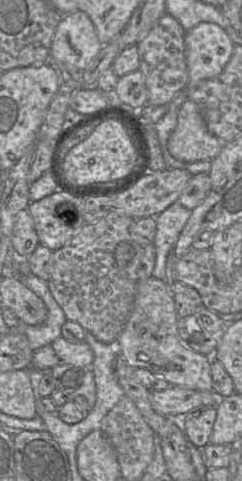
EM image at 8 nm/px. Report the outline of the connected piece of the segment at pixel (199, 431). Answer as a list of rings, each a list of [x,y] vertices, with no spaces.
[[[205,407],[190,411],[180,418],[182,430],[189,442],[202,449],[210,443],[210,435],[217,416],[215,407]]]

